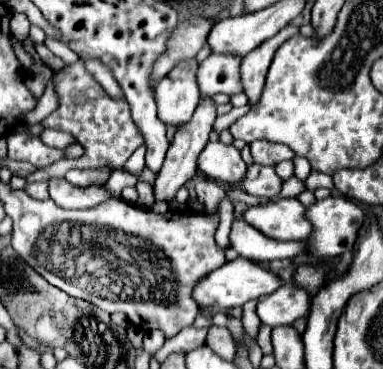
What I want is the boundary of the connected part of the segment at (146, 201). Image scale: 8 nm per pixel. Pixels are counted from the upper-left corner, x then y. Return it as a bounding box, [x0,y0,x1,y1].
[135,179,155,209]

